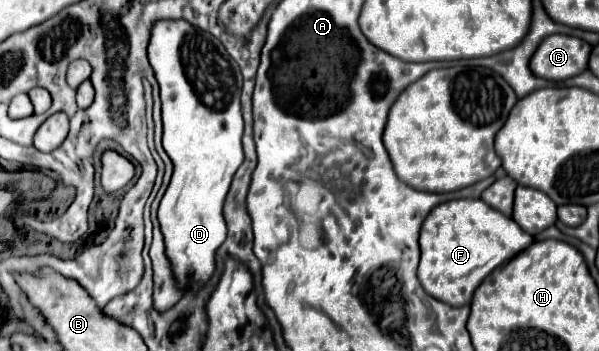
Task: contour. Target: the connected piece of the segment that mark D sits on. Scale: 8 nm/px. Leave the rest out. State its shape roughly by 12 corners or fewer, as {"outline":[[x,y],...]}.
{"outline":[[184,19],[152,27],[174,163],[158,207],[178,289],[226,239],[242,75]]}

